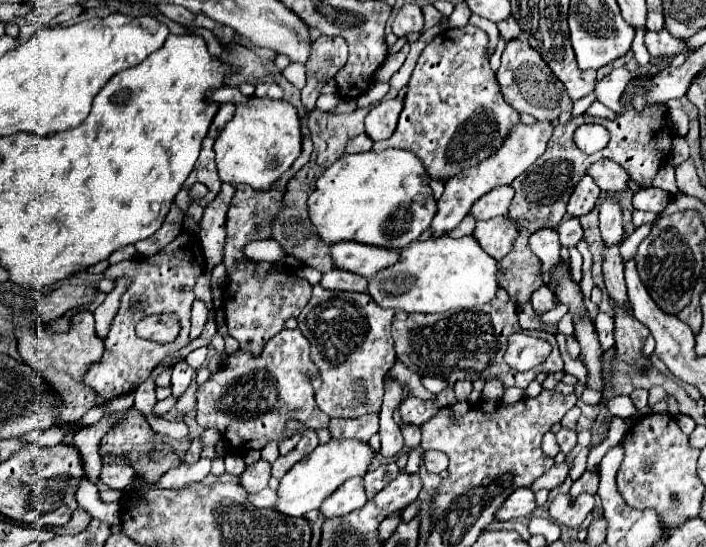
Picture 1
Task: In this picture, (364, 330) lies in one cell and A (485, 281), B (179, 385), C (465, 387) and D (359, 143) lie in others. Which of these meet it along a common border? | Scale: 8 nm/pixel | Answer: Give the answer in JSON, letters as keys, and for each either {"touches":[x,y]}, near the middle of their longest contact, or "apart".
{"A":{"touches":[376,302]},"B":"apart","C":"apart","D":"apart"}

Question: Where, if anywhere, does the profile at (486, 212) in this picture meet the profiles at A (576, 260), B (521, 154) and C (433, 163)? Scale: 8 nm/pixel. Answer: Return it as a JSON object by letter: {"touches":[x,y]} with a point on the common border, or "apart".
{"A":"apart","B":{"touches":[487,193]},"C":"apart"}

